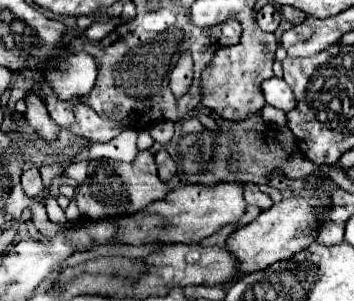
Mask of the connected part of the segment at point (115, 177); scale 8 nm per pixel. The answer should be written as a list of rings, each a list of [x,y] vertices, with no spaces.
[[[141,151],[133,163],[121,163],[111,159],[93,159],[87,167],[87,179],[81,183],[79,193],[75,197],[79,211],[89,219],[113,217],[113,215],[129,215],[157,199],[163,199],[171,187],[167,187],[157,177],[155,159],[149,151]]]

